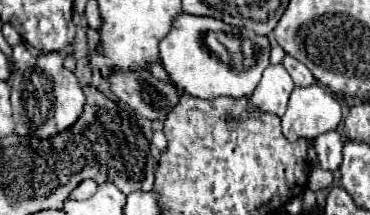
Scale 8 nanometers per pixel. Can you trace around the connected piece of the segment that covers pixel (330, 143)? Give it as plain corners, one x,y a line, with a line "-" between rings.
327,131
315,139
315,153
319,159
321,169
337,171
341,167
341,149
343,149
343,139
339,131

